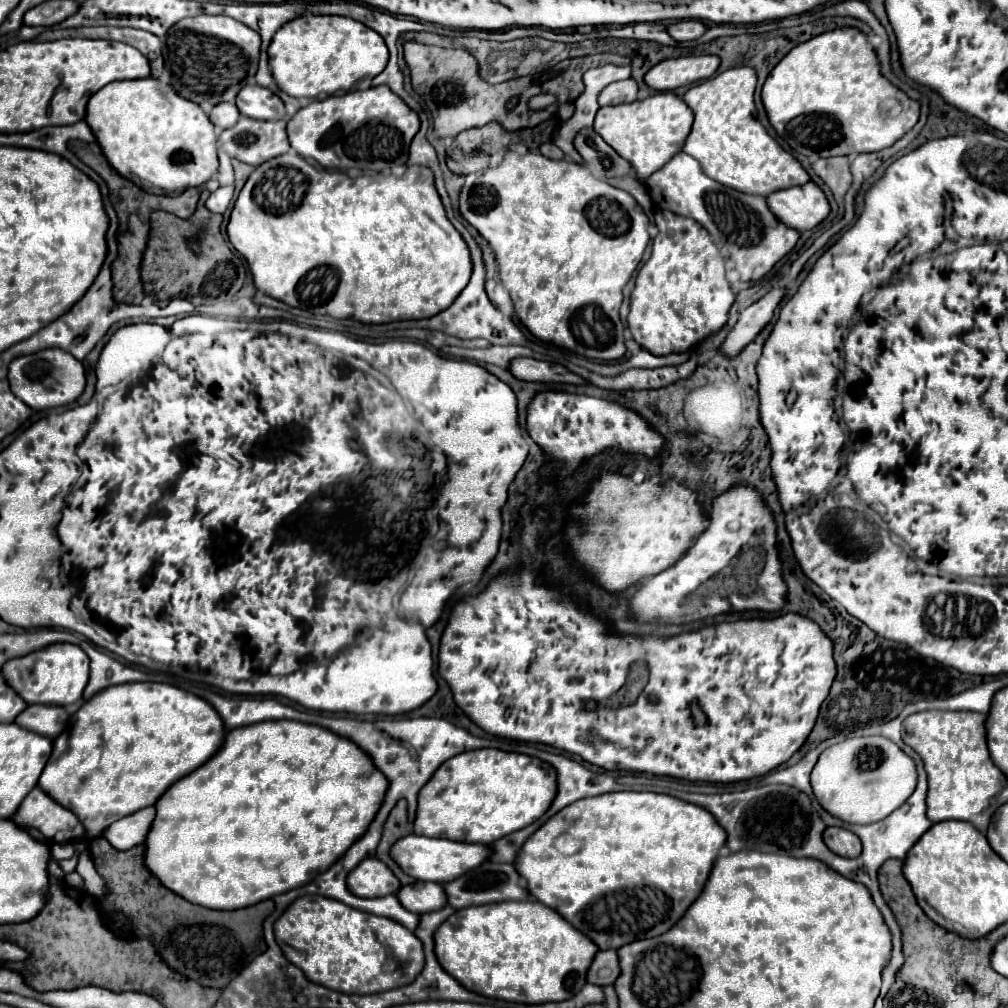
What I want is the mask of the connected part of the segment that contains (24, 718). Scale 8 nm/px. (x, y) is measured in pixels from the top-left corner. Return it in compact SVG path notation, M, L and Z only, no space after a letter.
M26 706L20 716L16 716L16 724L30 732L56 738L68 726L70 714L62 706Z

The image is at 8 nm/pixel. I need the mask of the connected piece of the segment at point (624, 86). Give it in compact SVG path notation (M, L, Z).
M632 78L618 80L618 82L612 82L602 90L598 96L598 103L600 107L603 107L634 102L636 94L638 94L638 84Z

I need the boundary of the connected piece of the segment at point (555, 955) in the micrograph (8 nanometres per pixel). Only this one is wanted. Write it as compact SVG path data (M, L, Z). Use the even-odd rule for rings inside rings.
M538 900L496 902L456 910L434 934L434 952L442 968L464 988L506 1002L542 1004L568 1000L586 984L586 972L598 946L572 930L560 914Z

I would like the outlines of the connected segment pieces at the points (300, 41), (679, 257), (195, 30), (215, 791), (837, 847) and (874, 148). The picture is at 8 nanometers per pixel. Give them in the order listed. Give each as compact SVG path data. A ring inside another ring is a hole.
M306 14L288 24L280 26L268 46L268 64L274 76L274 82L280 90L294 98L316 98L320 94L334 94L336 90L350 90L362 78L378 76L388 62L388 48L384 40L368 26L350 20L346 16L314 16Z
M670 210L656 214L658 236L652 242L652 256L640 268L628 328L634 340L654 356L688 352L704 338L722 330L736 300L726 280L724 258L710 240L710 234L692 218L676 216Z
M200 14L184 18L168 30L164 38L164 64L170 70L172 88L186 100L196 102L204 112L220 102L234 102L236 94L248 82L254 82L260 54L260 34L252 28L228 18Z
M296 720L260 722L256 726L236 728L226 732L226 740L222 742L216 756L212 756L212 760L204 762L204 766L196 768L192 774L186 774L184 778L180 778L180 782L172 784L160 798L160 802L156 802L156 822L152 824L152 834L148 834L148 842L144 842L144 866L160 880L162 886L192 904L200 904L212 910L238 910L254 906L276 894L304 886L316 874L328 870L328 866L332 866L348 850L348 846L352 846L352 842L356 842L356 838L360 838L364 830L368 830L368 824L382 804L386 788L388 780L380 770L376 770L370 756L356 744L352 744L352 740L342 738L326 728L320 728L316 724L302 724Z
M826 828L824 830L824 844L828 848L844 858L856 858L862 852L862 842L856 834L844 830L844 828Z
M846 26L824 32L794 46L770 72L762 88L762 102L770 124L792 150L810 160L828 156L848 156L862 152L878 152L900 140L920 118L920 102L908 98L880 72L876 50L858 28Z

